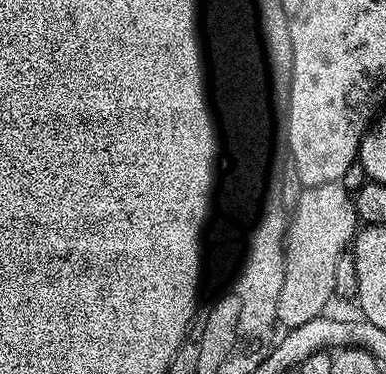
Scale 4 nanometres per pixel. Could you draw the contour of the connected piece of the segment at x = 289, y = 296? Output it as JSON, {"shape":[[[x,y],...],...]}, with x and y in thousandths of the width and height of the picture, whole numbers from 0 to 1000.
{"shape":[[[855,487],[772,511],[775,532],[754,561],[733,639],[733,746],[712,848],[725,874],[756,882],[829,848],[858,807],[858,783],[870,783],[873,695],[912,655],[925,623],[920,545],[896,503],[878,487]]]}

